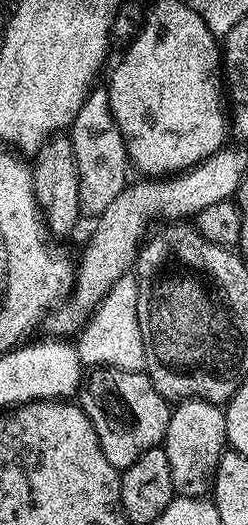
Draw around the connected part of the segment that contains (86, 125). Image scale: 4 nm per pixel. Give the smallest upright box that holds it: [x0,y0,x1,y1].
[67,86,131,217]

